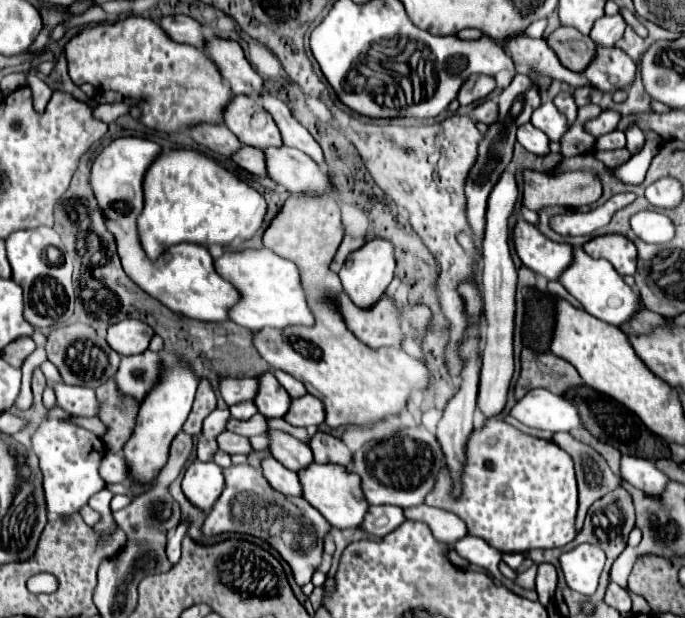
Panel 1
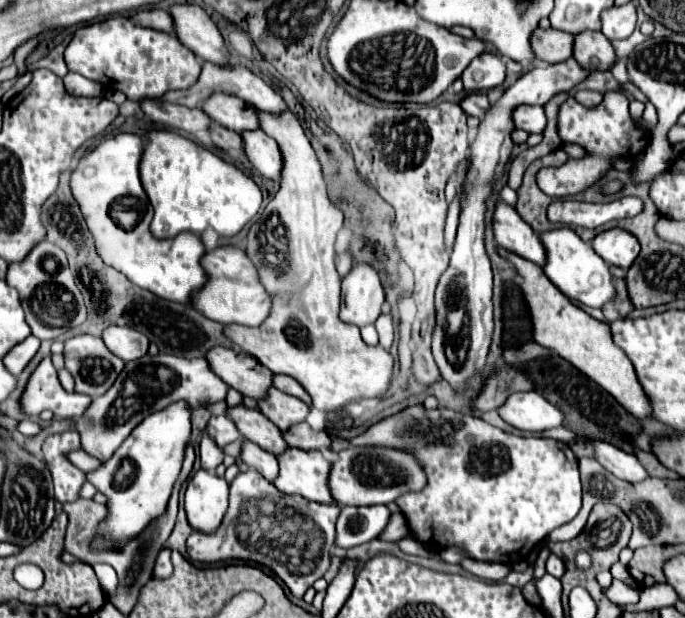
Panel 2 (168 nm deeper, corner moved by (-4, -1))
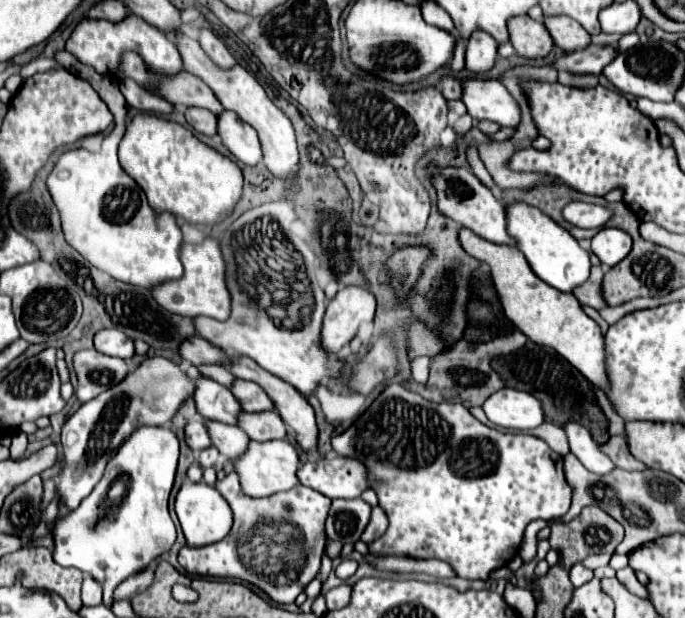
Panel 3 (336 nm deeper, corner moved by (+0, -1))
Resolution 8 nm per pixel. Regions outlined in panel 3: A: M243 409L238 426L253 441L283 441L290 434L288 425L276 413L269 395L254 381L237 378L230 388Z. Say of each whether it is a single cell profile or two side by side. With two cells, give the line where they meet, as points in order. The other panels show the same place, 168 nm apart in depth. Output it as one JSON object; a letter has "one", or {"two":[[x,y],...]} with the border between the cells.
{"A":{"two":[[275,411],[259,412],[243,412]]}}

